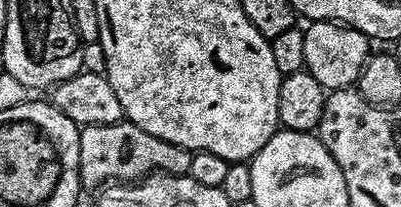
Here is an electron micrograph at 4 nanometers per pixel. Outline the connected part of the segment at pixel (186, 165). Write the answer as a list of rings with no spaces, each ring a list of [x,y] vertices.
[[[127,119],[114,122],[112,125],[90,125],[80,129],[78,177],[82,180],[83,188],[98,189],[111,181],[137,181],[155,170],[164,170],[172,175],[184,175],[190,172],[192,155],[193,152],[185,150],[183,147],[172,145],[162,138],[144,132],[144,129],[140,129],[139,126]]]

